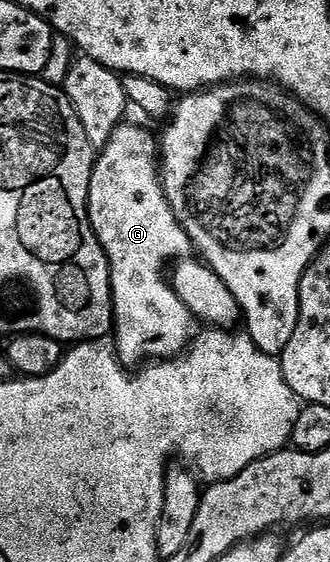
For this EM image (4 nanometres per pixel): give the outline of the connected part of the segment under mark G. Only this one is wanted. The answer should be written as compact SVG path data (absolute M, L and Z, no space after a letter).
M118 125L108 143L98 151L95 166L91 169L87 219L109 260L113 345L120 362L128 368L139 368L156 360L178 358L192 341L193 315L189 308L185 308L185 304L181 304L170 281L165 277L165 271L179 259L188 257L193 247L191 237L181 228L163 191L161 166L157 161L156 135L154 138L145 127Z

